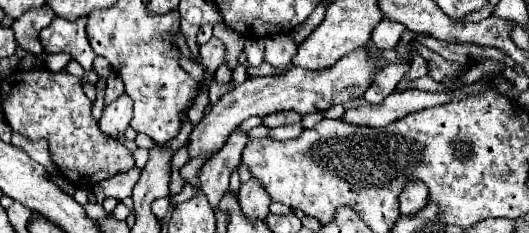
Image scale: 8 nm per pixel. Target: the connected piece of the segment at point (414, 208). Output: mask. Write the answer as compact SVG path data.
M412 182L406 184L400 192L400 212L402 214L416 214L426 206L428 200L428 188L424 182Z

